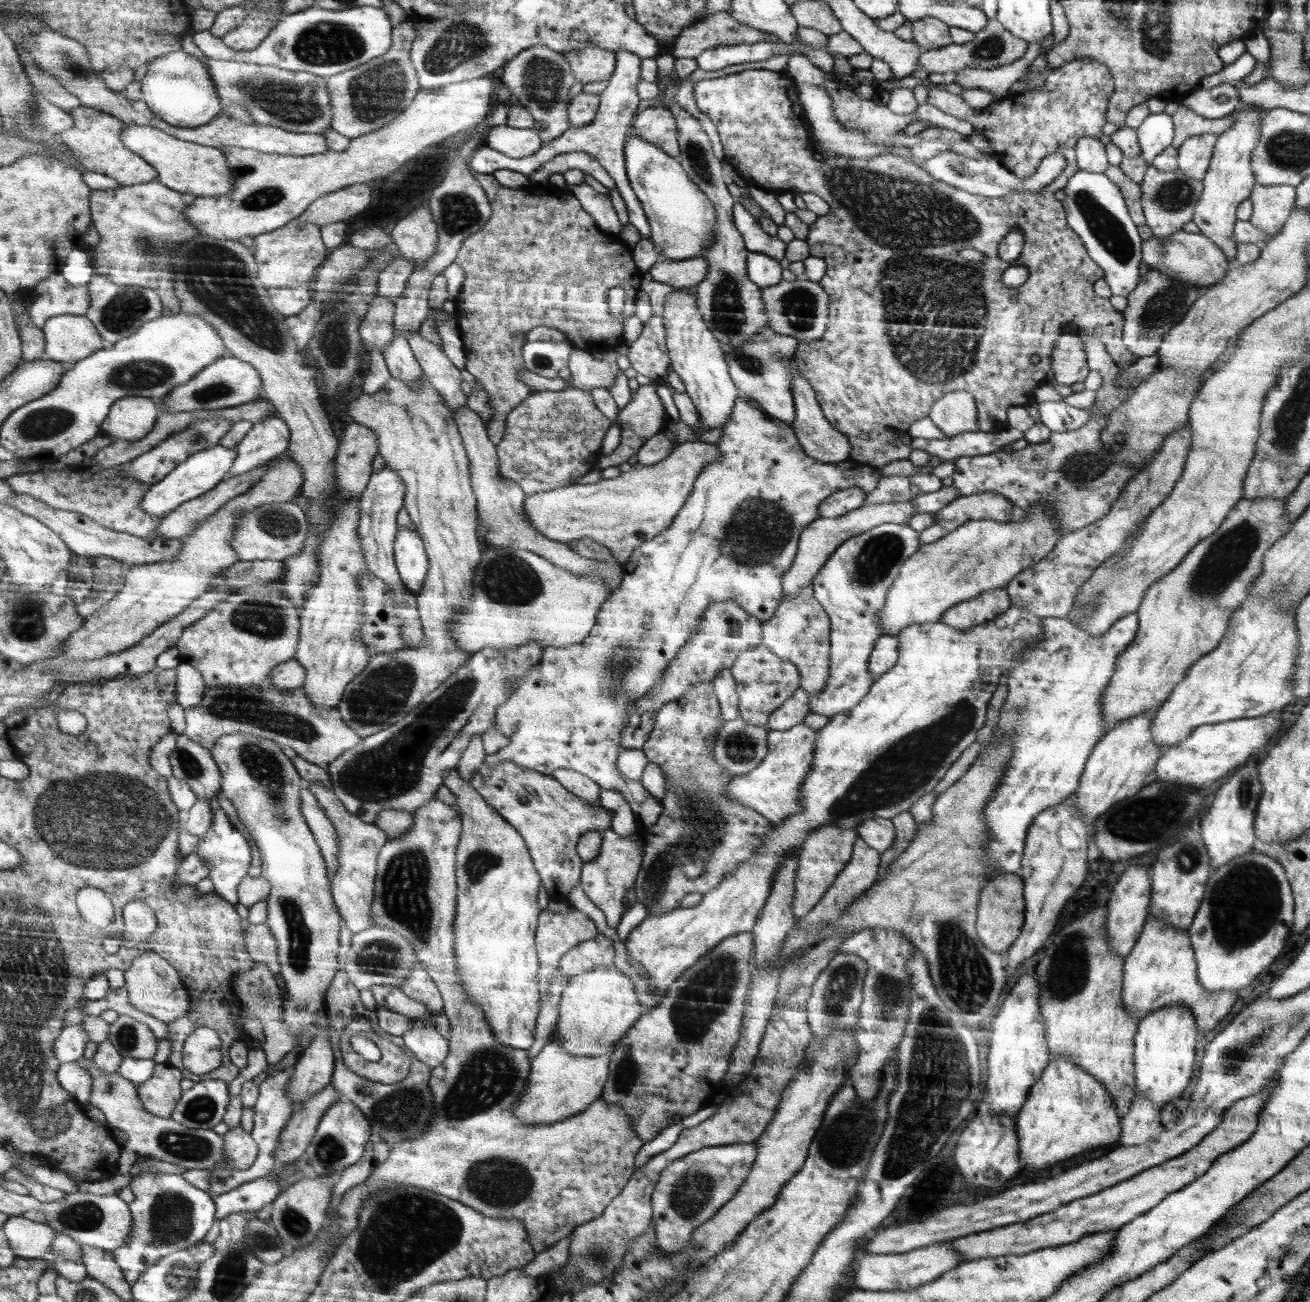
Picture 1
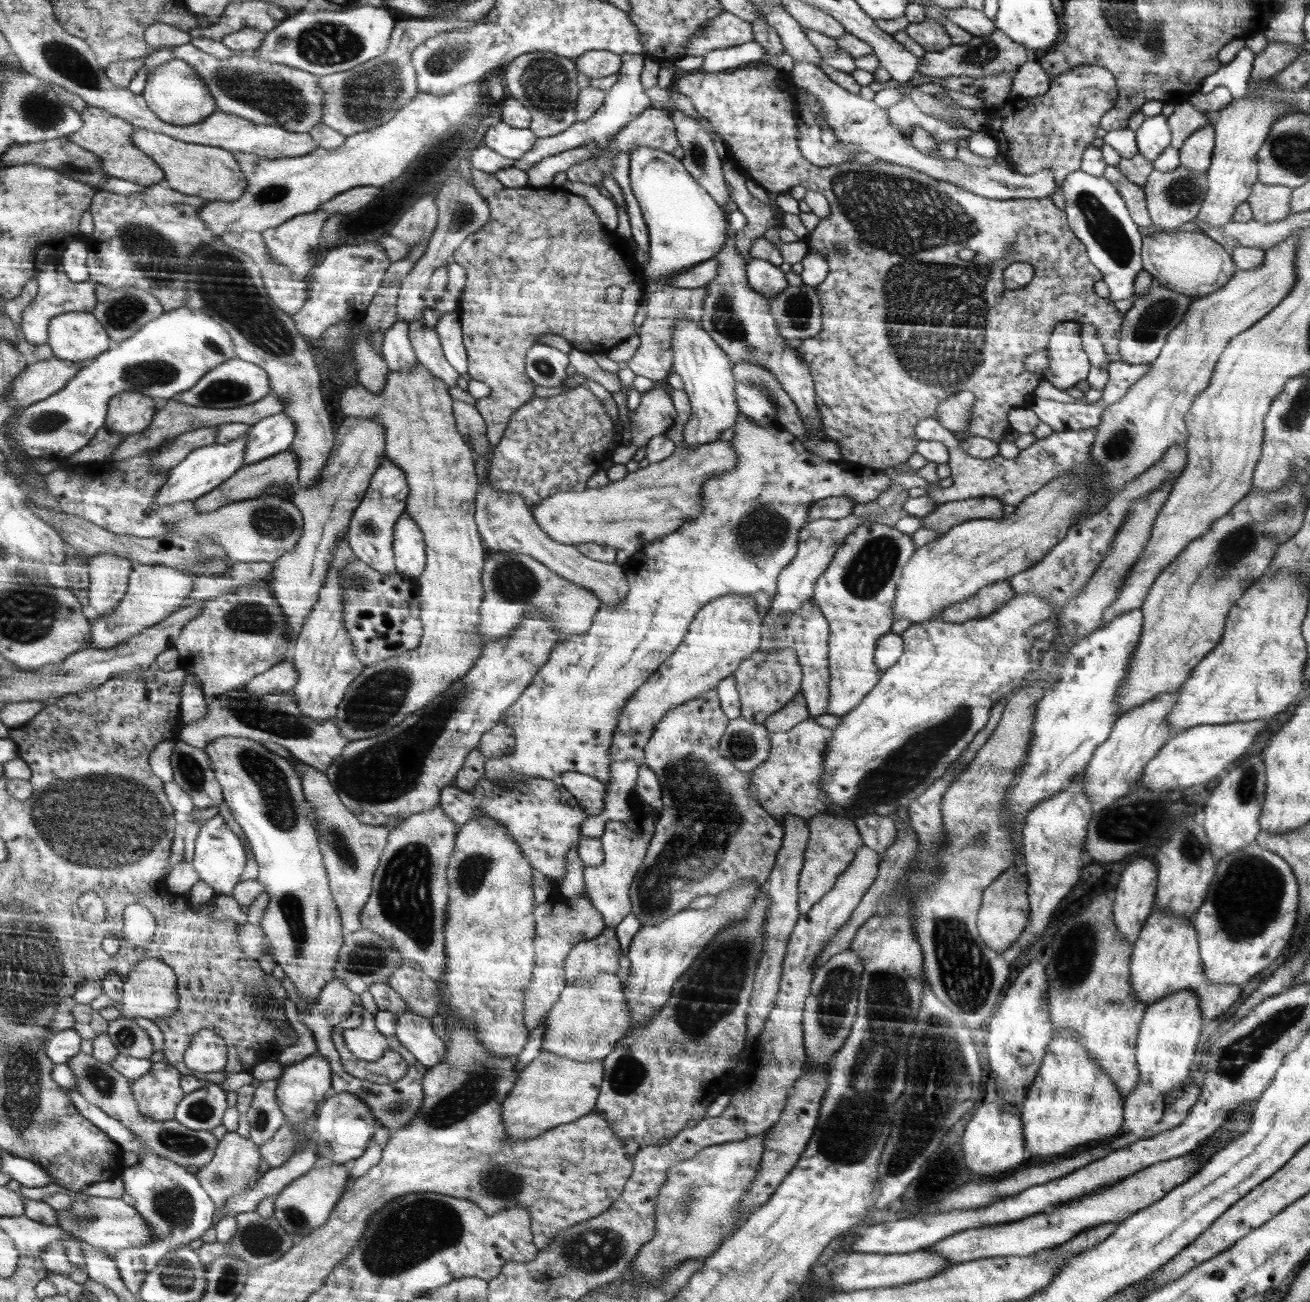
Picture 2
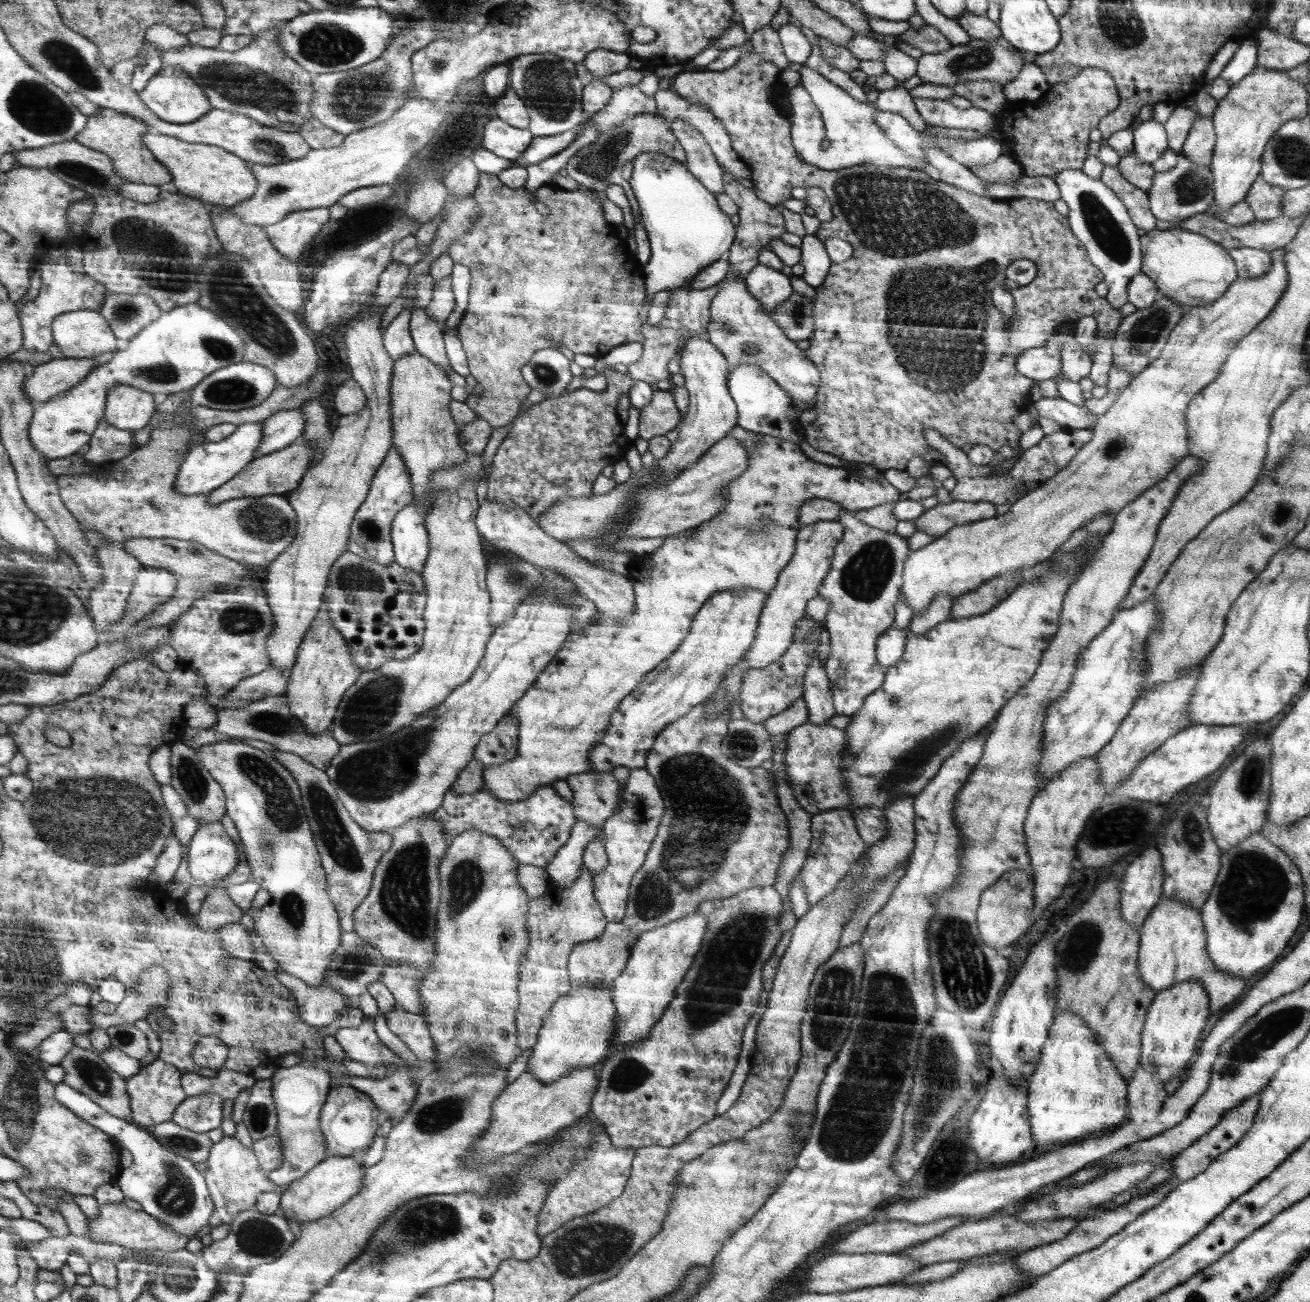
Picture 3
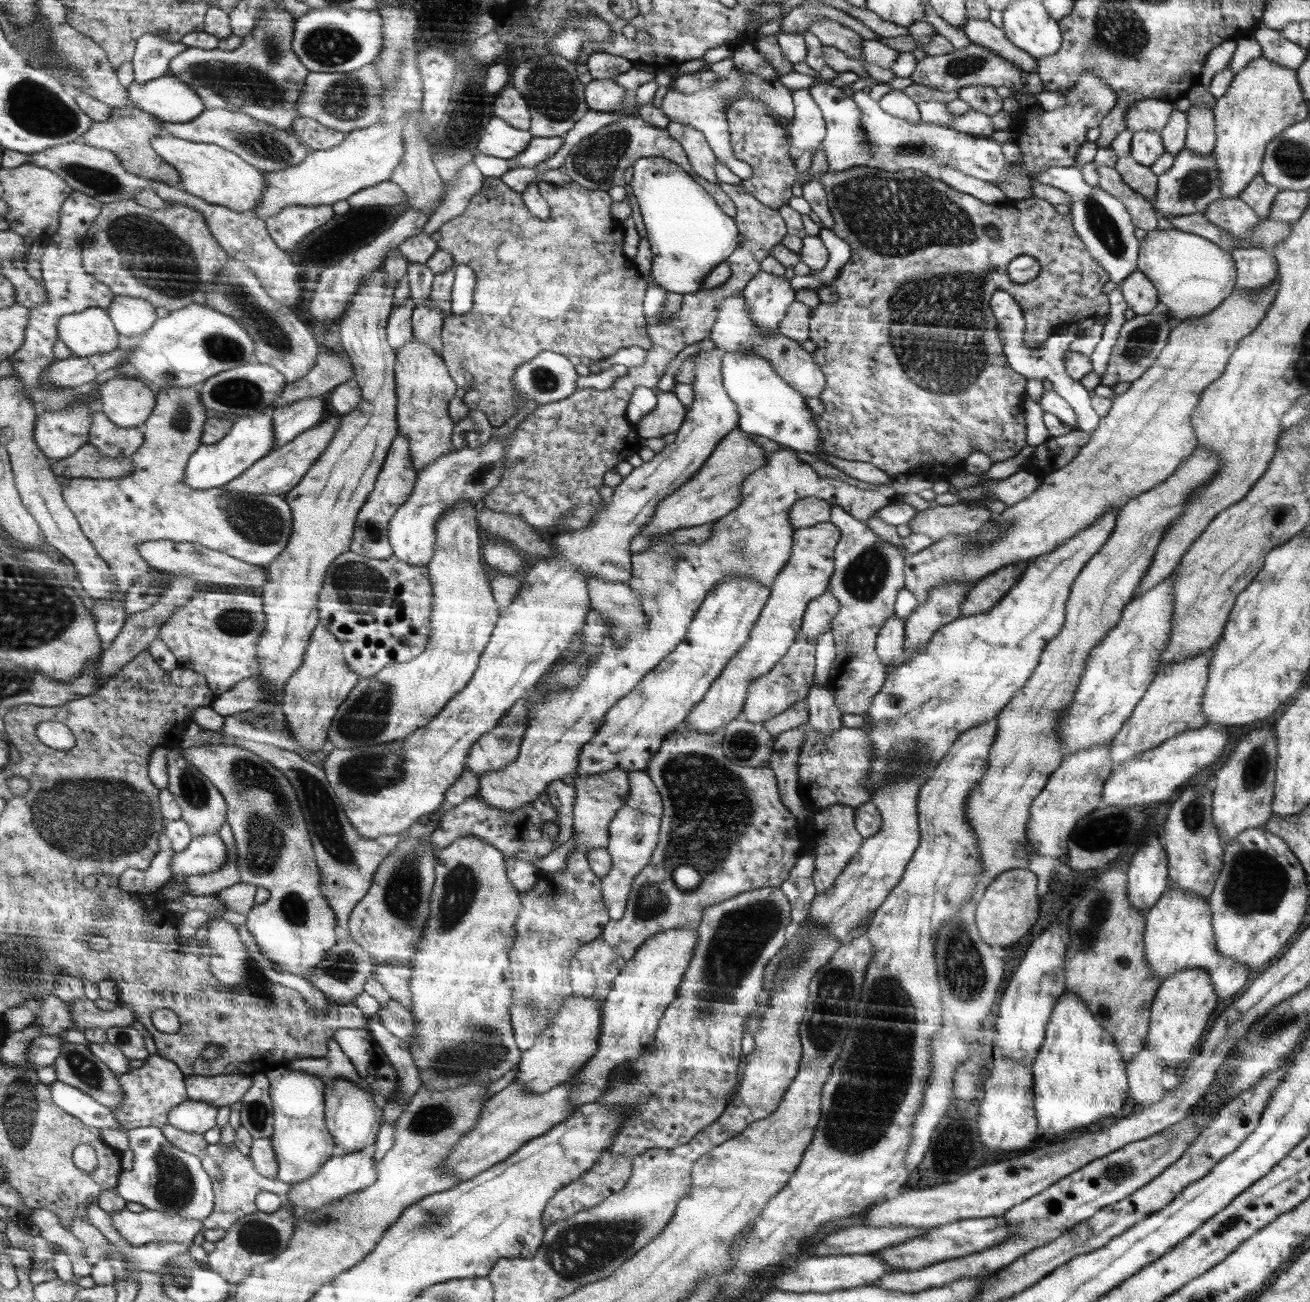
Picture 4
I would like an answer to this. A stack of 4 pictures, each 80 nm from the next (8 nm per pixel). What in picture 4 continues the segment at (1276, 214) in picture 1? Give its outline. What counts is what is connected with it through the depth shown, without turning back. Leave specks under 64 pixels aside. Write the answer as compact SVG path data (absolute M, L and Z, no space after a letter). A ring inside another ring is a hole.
M1258 173L1240 192L1238 198L1243 200L1259 216L1260 220L1267 218L1276 195L1281 190L1273 184L1268 184Z

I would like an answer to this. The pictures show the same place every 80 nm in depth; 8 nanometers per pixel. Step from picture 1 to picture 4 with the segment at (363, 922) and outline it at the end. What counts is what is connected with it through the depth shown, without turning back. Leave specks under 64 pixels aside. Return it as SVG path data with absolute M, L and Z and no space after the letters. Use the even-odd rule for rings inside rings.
M224 734L221 740L211 744L236 746L256 753L264 761L268 761L276 769L281 770L284 777L288 778L288 781L294 786L296 797L299 798L299 804L302 806L304 820L309 830L316 863L318 864L318 869L320 869L320 892L325 896L328 904L336 911L336 916L338 916L339 923L345 934L351 910L368 892L374 875L378 871L378 866L392 853L393 849L398 847L398 843L403 840L403 834L428 836L432 834L434 829L438 828L438 825L431 821L427 823L419 821L405 832L395 835L380 835L376 838L364 838L348 822L343 806L334 795L334 791L332 791L323 769L307 762L294 752L282 750L282 748L265 743L240 739L232 735Z

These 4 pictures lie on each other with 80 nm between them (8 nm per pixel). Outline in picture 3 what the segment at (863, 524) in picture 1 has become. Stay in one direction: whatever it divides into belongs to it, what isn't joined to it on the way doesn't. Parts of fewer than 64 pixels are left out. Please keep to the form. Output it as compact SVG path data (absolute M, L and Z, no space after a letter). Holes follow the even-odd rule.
M819 520L814 524L802 526L798 534L796 551L791 562L784 567L775 588L767 593L766 606L763 607L762 616L759 619L758 632L752 648L748 650L746 658L735 664L732 670L727 672L726 678L719 684L707 702L708 718L716 718L718 715L728 717L729 704L736 700L739 702L739 694L743 684L743 676L751 668L764 668L774 663L794 642L795 629L798 622L807 612L807 602L819 596L819 588L828 572L834 566L835 548L841 542L846 525L842 521Z

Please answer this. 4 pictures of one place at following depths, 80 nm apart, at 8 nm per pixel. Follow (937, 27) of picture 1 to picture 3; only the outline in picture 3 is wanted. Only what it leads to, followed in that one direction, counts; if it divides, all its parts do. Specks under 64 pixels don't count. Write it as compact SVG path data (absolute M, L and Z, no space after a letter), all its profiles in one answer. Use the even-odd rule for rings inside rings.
M927 23L918 31L915 28L910 28L904 34L891 39L894 45L896 41L902 40L907 45L920 48L923 54L938 54L953 46L937 28Z

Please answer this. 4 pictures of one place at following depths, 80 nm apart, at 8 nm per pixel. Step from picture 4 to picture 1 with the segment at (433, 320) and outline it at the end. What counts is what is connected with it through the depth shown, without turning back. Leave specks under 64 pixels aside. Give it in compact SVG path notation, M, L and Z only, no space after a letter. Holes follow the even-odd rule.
M418 331L407 339L416 360L420 363L423 375L440 396L443 396L452 413L459 407L466 406L467 396L461 389L461 372L452 364L450 357L436 343L424 338Z

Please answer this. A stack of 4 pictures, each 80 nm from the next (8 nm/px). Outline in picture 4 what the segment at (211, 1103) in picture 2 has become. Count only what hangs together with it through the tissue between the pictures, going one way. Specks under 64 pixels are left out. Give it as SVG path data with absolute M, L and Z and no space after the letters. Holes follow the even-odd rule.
M188 1099L172 1107L167 1114L167 1123L196 1134L204 1134L216 1126L218 1108L207 1102Z

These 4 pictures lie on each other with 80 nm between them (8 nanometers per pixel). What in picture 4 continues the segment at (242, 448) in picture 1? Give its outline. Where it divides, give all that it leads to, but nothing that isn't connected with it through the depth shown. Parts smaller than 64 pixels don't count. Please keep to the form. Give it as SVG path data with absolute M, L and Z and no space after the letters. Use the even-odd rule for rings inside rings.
M308 397L274 408L272 416L273 431L276 432L275 446L284 446L314 427L320 422L323 406L322 397Z

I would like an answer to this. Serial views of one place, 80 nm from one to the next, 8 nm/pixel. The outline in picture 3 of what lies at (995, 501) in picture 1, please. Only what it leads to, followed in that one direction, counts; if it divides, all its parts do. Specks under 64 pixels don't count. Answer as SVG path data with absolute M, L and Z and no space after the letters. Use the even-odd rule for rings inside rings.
M987 500L952 501L936 505L919 519L914 519L913 523L917 531L921 530L937 538L956 526L996 516L996 504Z

